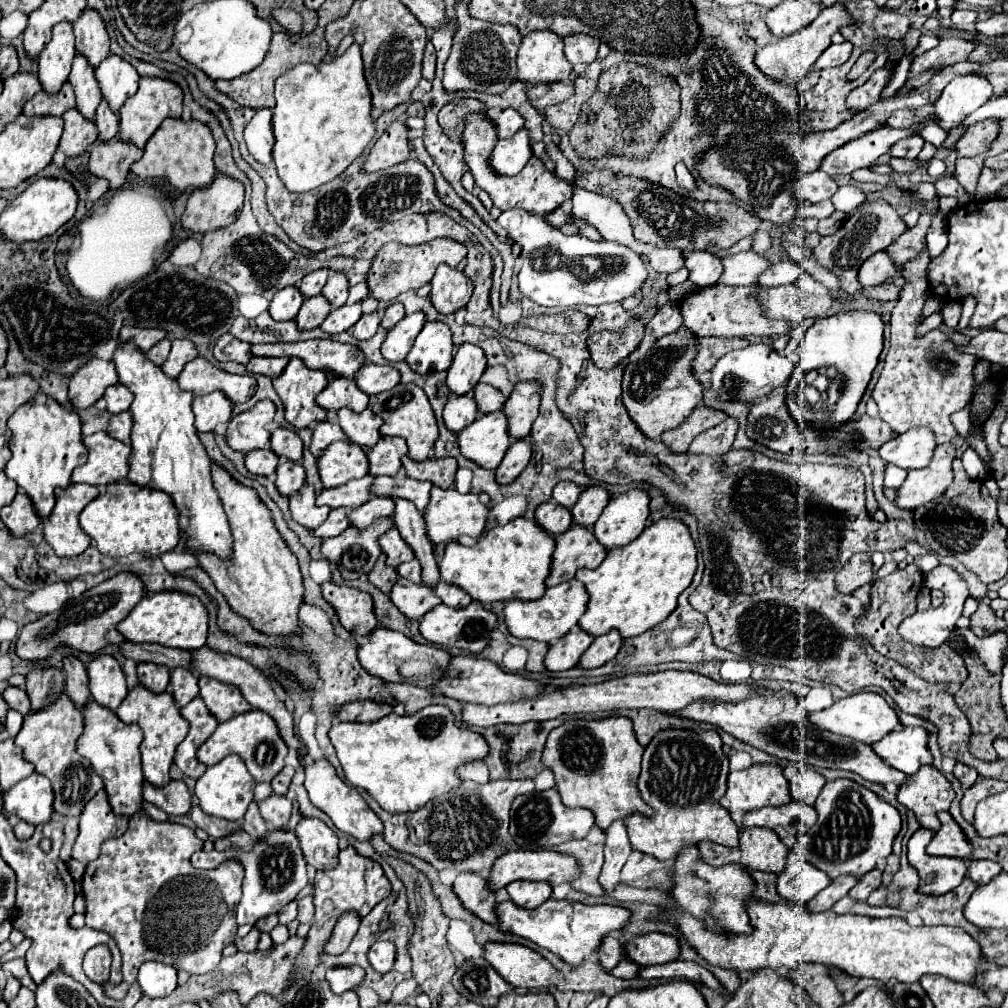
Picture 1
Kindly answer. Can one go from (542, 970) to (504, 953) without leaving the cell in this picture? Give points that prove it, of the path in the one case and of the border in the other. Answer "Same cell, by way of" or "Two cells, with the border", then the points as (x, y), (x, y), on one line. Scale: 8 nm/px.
Same cell, by way of (523, 967)

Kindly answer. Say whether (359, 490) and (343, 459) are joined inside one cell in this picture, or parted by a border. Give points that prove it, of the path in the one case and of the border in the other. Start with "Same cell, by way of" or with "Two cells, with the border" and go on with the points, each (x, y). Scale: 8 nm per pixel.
Two cells, with the border (324, 489), (342, 486), (343, 484), (350, 482), (351, 480), (363, 478), (363, 476), (366, 476), (368, 473)

